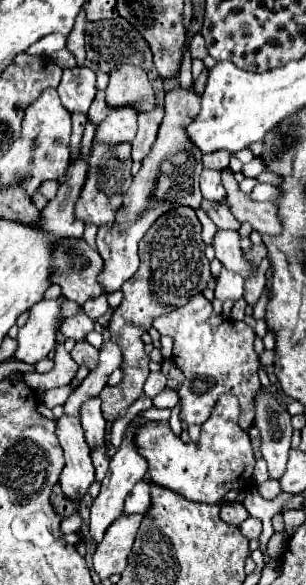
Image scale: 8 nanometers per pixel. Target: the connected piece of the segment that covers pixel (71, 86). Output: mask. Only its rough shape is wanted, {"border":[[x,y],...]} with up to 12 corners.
{"border":[[64,69],[58,95],[74,113],[88,113],[96,95],[92,69]]}

